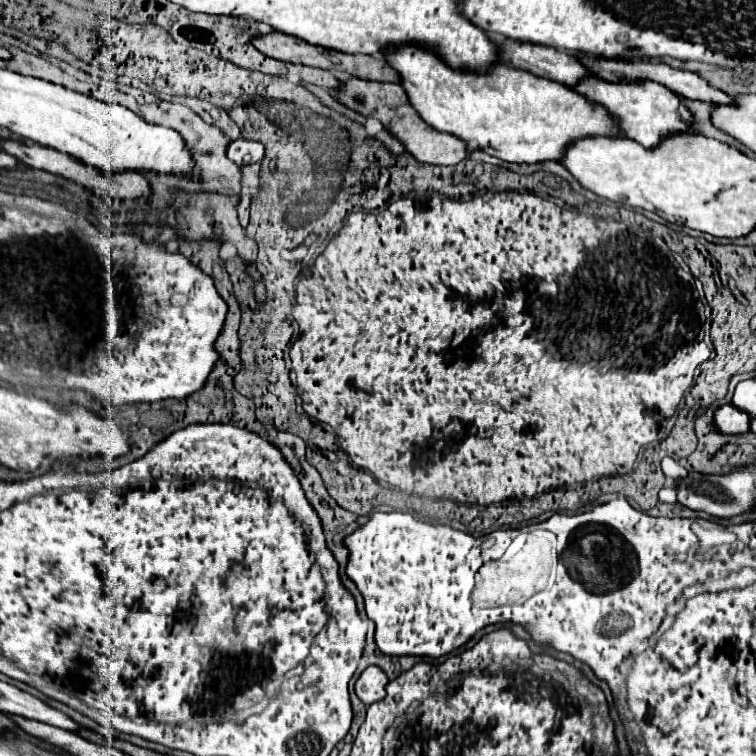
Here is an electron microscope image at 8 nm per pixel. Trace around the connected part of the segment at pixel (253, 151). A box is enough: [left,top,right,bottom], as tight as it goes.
[226,139,264,165]

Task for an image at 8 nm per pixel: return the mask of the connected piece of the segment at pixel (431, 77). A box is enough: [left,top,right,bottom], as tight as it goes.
[384,45,624,163]

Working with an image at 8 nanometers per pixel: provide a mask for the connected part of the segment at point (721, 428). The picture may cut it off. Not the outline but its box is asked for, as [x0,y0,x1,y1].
[712,403,750,435]

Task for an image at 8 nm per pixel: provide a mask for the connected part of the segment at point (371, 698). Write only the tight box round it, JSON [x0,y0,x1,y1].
[356,667,388,705]

